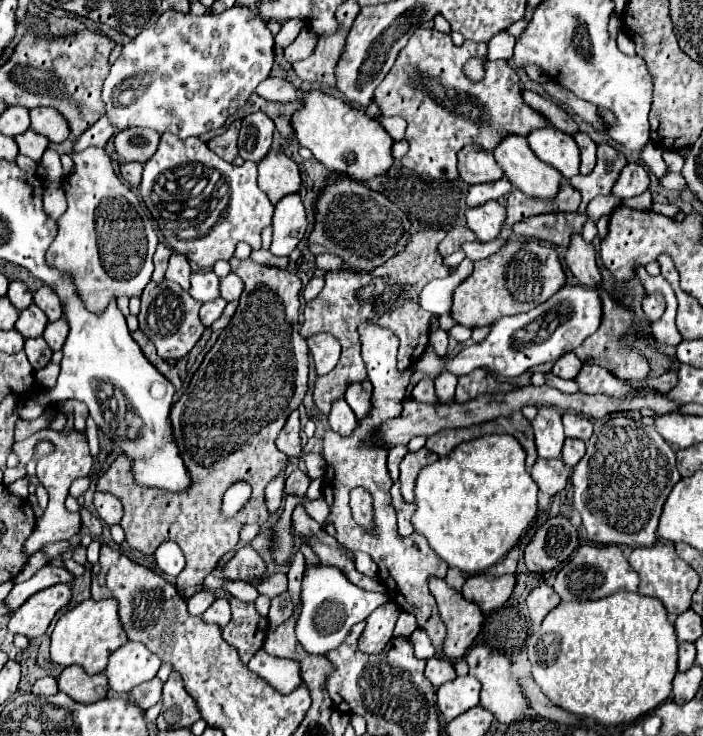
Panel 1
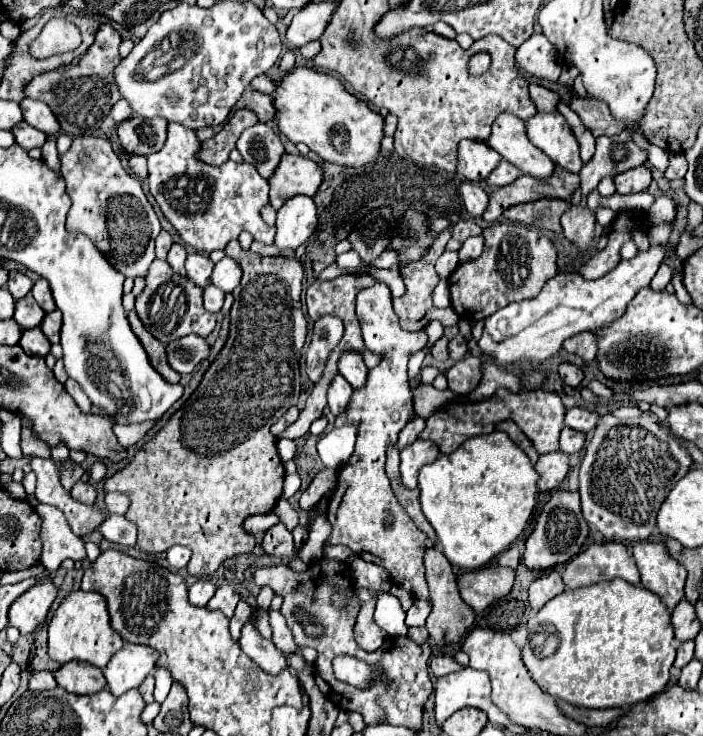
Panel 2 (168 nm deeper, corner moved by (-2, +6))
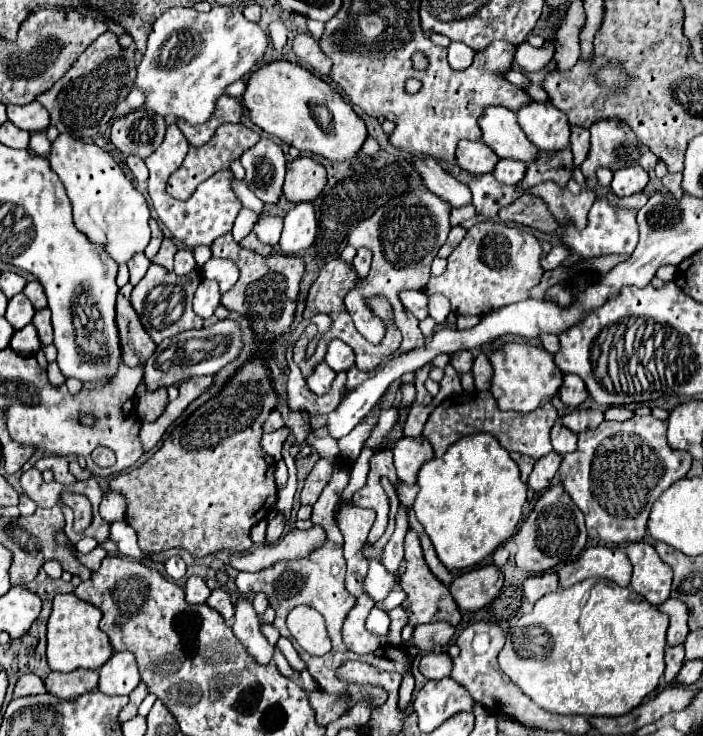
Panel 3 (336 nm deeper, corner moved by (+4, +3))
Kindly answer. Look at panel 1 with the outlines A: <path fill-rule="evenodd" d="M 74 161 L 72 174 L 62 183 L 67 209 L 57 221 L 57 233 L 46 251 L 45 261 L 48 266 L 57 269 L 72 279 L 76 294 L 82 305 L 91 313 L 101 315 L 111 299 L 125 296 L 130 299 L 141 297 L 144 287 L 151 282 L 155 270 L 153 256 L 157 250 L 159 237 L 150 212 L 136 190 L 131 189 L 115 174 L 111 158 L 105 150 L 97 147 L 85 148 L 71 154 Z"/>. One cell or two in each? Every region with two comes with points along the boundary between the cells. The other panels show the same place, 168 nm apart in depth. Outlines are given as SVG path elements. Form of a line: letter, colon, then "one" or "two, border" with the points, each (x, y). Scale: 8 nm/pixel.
A: one

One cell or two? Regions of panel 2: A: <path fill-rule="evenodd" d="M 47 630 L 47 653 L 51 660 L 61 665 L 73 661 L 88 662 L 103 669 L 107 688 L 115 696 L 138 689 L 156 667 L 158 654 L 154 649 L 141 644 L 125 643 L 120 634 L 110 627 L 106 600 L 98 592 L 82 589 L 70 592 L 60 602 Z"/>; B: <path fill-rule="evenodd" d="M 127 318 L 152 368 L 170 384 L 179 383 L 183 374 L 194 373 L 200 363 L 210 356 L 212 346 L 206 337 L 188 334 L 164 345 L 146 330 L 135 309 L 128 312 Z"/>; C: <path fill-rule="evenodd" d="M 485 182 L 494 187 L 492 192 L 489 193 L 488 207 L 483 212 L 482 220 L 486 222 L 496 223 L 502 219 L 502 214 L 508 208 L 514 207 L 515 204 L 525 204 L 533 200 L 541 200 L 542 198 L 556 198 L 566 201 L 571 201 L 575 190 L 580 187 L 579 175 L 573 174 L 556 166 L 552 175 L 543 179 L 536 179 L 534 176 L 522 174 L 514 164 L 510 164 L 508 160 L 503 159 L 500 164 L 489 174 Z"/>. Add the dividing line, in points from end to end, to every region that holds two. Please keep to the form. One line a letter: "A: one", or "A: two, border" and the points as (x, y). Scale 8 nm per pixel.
A: two, border (124, 642), (113, 656), (103, 669)
B: two, border (165, 345), (167, 363), (181, 374)
C: two, border (521, 173), (510, 183), (494, 187)

